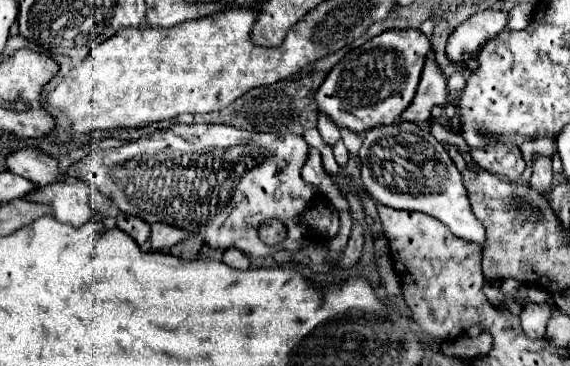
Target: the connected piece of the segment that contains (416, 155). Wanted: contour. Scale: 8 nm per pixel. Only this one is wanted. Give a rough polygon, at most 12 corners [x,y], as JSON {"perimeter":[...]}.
{"perimeter":[[415,123],[369,129],[363,189],[483,245],[461,173]]}

